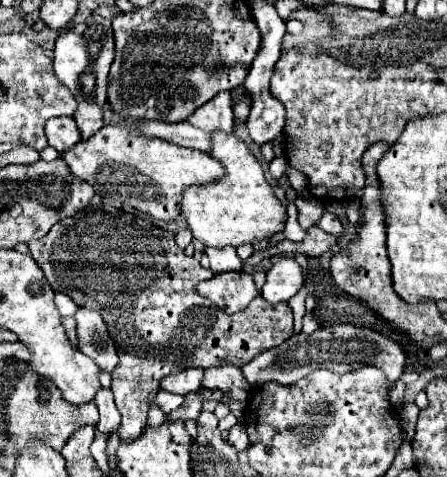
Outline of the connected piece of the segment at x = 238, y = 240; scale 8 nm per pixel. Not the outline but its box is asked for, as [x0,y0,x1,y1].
[180,131,286,247]

